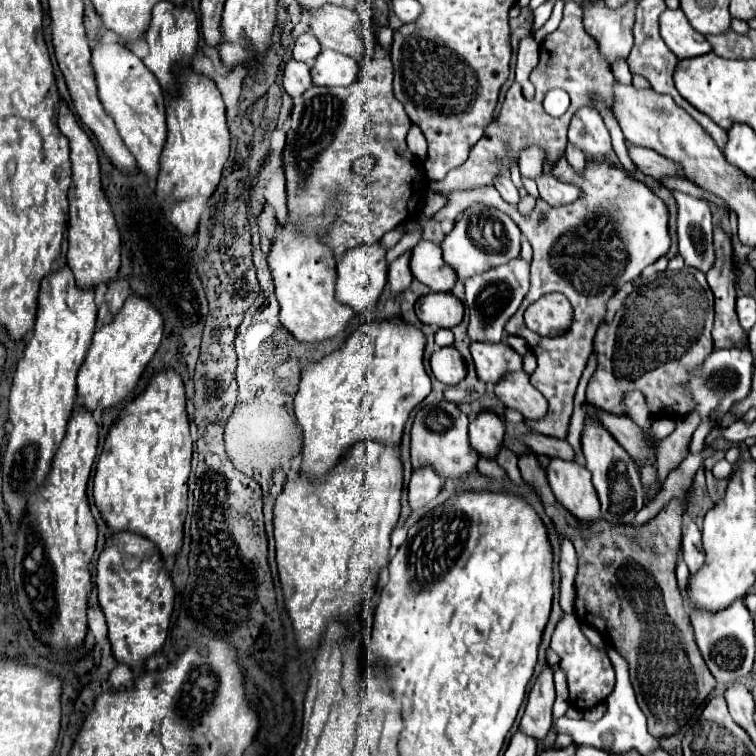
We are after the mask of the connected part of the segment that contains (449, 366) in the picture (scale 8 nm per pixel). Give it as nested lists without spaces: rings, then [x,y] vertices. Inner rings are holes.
[[[440,347],[430,357],[432,373],[446,385],[456,385],[466,377],[466,365],[456,347]]]

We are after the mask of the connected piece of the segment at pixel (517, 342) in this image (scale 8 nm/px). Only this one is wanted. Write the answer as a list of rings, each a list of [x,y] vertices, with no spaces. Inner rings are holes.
[[[506,335],[506,343],[518,353],[518,355],[526,355],[528,353],[528,343],[522,337],[514,337],[514,335]]]

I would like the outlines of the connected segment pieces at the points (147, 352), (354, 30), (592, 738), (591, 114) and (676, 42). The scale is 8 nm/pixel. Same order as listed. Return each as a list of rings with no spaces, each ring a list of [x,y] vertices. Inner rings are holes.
[[[128,297],[112,323],[96,329],[86,361],[78,371],[78,397],[88,411],[106,411],[122,403],[138,385],[162,339],[160,313],[140,297]]]
[[[328,5],[310,13],[310,19],[310,31],[316,35],[322,47],[344,53],[358,63],[366,61],[368,43],[360,39],[362,17],[354,9]]]
[[[608,645],[608,651],[612,651],[610,661],[614,665],[614,671],[616,671],[616,687],[612,691],[612,695],[606,699],[606,715],[596,721],[596,723],[588,723],[584,719],[568,719],[568,717],[560,717],[554,721],[556,725],[556,731],[558,733],[570,733],[574,743],[588,743],[592,747],[598,747],[598,749],[604,749],[604,751],[612,751],[612,753],[624,753],[624,751],[630,751],[630,749],[636,749],[640,755],[648,755],[652,751],[656,751],[660,747],[658,739],[654,739],[648,731],[646,731],[646,717],[644,713],[640,711],[638,703],[636,703],[636,697],[634,697],[634,689],[630,685],[630,679],[628,679],[628,663],[624,663],[624,659],[620,659],[620,655],[616,653],[616,649],[612,645]]]
[[[584,107],[572,117],[572,123],[568,129],[568,141],[576,149],[582,149],[588,161],[608,159],[614,153],[604,119],[592,107]]]
[[[666,9],[660,15],[660,35],[678,59],[706,55],[712,49],[704,35],[688,23],[682,9]]]

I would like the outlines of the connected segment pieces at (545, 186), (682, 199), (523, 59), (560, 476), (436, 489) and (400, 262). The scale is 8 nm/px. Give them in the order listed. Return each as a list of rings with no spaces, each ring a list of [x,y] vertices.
[[[542,175],[536,183],[538,183],[540,197],[552,207],[558,207],[558,205],[564,205],[564,203],[572,203],[578,197],[578,189],[576,187],[572,187],[568,183],[562,183],[552,175]]]
[[[672,191],[678,205],[678,247],[686,265],[696,267],[700,271],[708,271],[714,259],[712,247],[712,213],[706,199]]]
[[[526,35],[520,39],[518,43],[518,57],[516,57],[516,81],[522,86],[522,91],[526,99],[532,99],[535,89],[530,84],[530,71],[536,67],[538,63],[538,43],[532,35]]]
[[[552,457],[548,467],[548,481],[556,499],[578,519],[600,519],[600,503],[590,481],[590,471],[576,461]]]
[[[424,467],[422,471],[414,471],[410,485],[408,485],[408,503],[412,511],[418,511],[426,507],[430,501],[434,501],[442,489],[442,479],[430,471],[430,467]]]
[[[404,253],[388,269],[388,285],[390,285],[392,295],[404,293],[414,279],[412,273],[410,273],[410,267],[408,267],[408,259],[410,259],[410,253]]]

